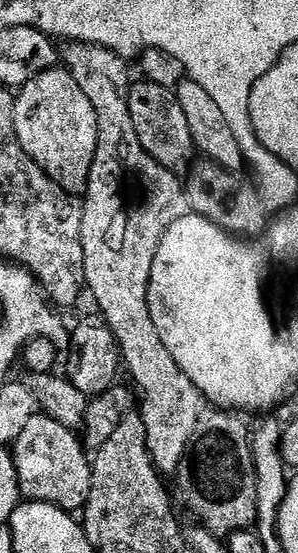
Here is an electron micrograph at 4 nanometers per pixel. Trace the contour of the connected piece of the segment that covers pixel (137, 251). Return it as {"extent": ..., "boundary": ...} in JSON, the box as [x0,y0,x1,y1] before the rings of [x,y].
{"extent":[59,42,203,476],"boundary":[[[65,42],[60,47],[59,58],[67,67],[75,84],[83,88],[87,100],[91,100],[91,108],[95,108],[97,117],[97,147],[89,173],[89,184],[83,194],[85,211],[81,239],[85,257],[85,285],[88,293],[90,295],[93,293],[93,298],[101,309],[98,310],[100,317],[105,319],[105,324],[117,337],[124,369],[127,374],[129,370],[130,376],[133,377],[132,385],[139,391],[139,413],[147,432],[147,448],[153,458],[153,464],[162,475],[173,476],[176,475],[179,464],[187,452],[187,440],[191,432],[195,432],[195,424],[203,409],[201,403],[203,396],[195,388],[195,384],[191,384],[183,368],[175,364],[175,356],[167,352],[167,344],[159,340],[155,320],[151,320],[147,292],[151,264],[159,252],[161,241],[165,239],[171,223],[189,210],[185,199],[185,187],[182,179],[180,177],[177,179],[178,175],[174,171],[160,166],[139,144],[139,136],[135,136],[135,123],[131,121],[129,107],[130,63],[120,58],[113,50],[86,42]]]}

